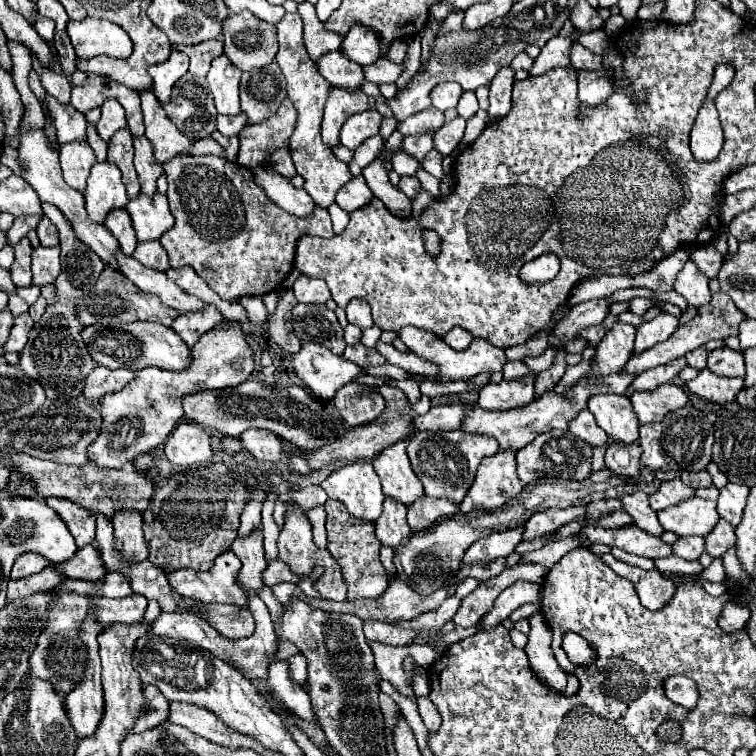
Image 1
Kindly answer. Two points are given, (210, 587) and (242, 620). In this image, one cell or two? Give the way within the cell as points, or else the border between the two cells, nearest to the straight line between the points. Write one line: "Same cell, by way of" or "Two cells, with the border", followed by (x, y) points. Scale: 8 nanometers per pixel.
Two cells, with the border (181, 598), (188, 598), (197, 602), (204, 602), (207, 604), (230, 604), (236, 607), (248, 608)

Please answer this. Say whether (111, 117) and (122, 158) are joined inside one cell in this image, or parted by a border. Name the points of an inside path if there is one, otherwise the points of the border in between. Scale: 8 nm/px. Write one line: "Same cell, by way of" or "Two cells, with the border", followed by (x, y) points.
Two cells, with the border (108, 142), (112, 138), (112, 135), (114, 135), (114, 133), (117, 133), (120, 129), (123, 129), (127, 126)

